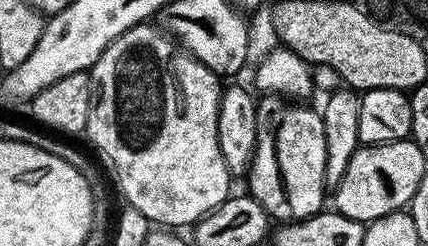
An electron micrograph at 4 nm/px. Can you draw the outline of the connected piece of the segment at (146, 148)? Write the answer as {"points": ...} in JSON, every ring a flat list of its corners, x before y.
{"points":[[146,21,137,27,127,29,127,33,120,35,115,41,111,41,109,48,99,57,99,61,91,69,93,81,93,107,89,110,89,120,84,129,84,134,89,135,95,150,101,154,100,162,105,162,104,170,109,170,108,178,117,182,117,187,121,190,121,195,125,198,124,202,130,207,139,209,143,217,147,217,150,224,164,225,169,229,185,229,190,225,196,224,203,216,214,211,219,204,224,203,230,198,229,182,231,176,227,165,223,165,223,153,219,153,219,105,221,104,221,92,223,90,222,76,216,75,207,65,203,65,195,58,191,52,185,50,168,31,152,22]]}

